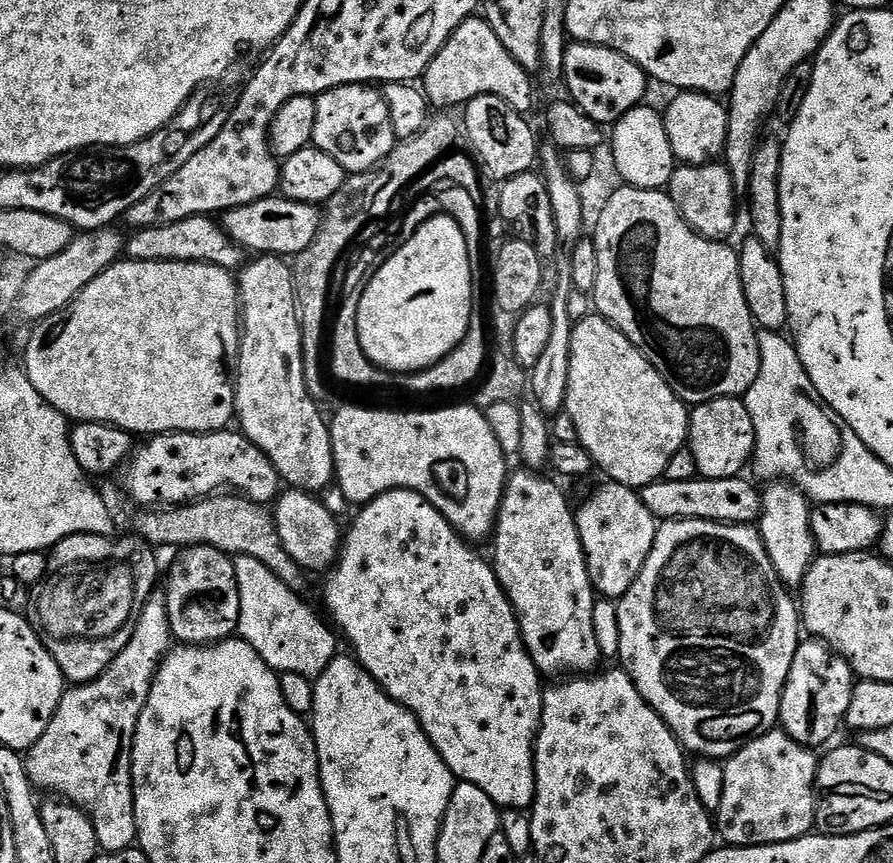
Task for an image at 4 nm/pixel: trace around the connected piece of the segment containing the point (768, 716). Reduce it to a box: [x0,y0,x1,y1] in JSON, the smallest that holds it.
[616,520,802,761]

